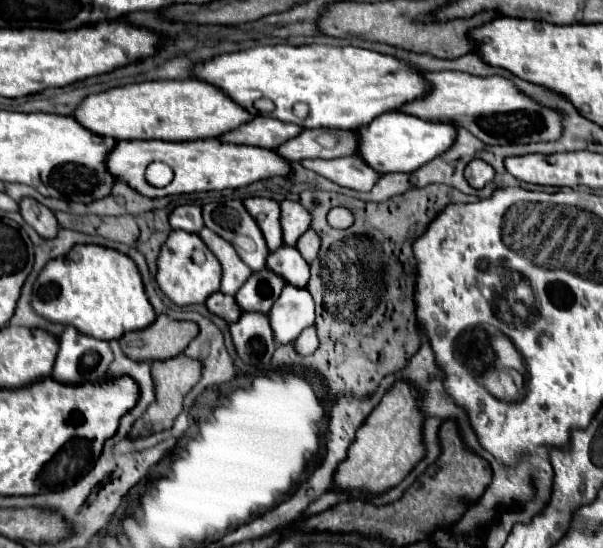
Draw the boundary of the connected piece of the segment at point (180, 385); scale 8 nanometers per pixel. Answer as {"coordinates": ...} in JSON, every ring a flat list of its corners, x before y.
{"coordinates":[[177,355,169,361,157,361,151,363,151,375,153,375,153,385,155,385,155,401,149,405,147,411,151,411,149,415,143,415,141,421,137,421,131,429,131,439,137,439,141,433,149,433,149,423,153,423,153,433,157,431,165,431,171,429,177,415,183,409,183,397,191,391,191,387,199,381,201,377,201,365,195,363,195,359,185,359,183,355]]}

